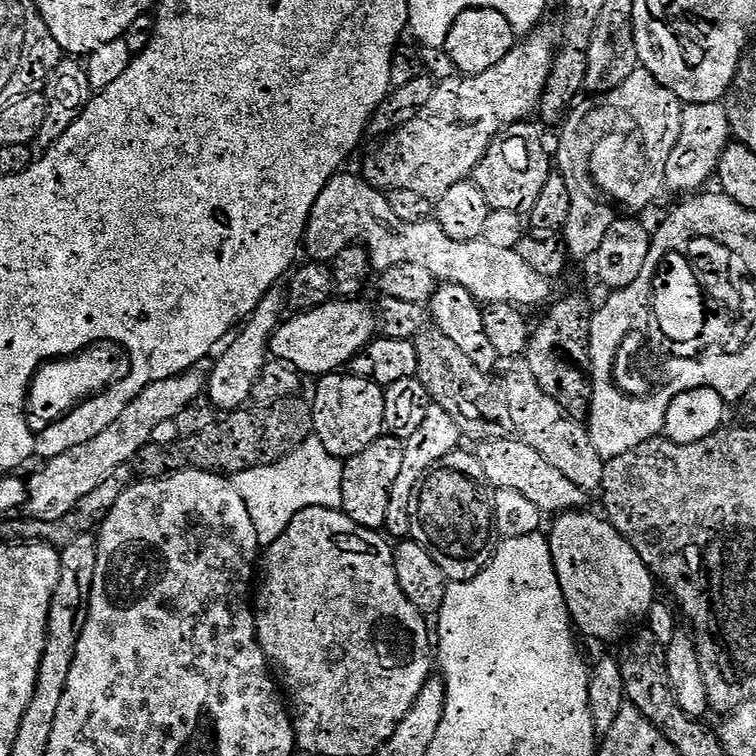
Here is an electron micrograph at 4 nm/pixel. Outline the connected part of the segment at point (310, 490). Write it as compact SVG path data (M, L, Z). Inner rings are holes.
M315 436L297 445L292 455L292 488L244 488L238 494L241 505L248 510L257 531L258 542L267 548L278 540L304 509L341 509L343 502L343 463L332 456Z

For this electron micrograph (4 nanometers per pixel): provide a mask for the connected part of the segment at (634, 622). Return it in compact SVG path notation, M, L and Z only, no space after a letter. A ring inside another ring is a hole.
M584 511L562 512L553 519L556 521L548 532L548 548L552 551L550 562L558 574L560 589L566 598L566 606L572 616L573 625L581 633L584 631L592 640L623 641L629 633L639 629L647 621L657 585L654 583L652 572L624 535L613 524L609 524L603 515L595 516L592 512Z

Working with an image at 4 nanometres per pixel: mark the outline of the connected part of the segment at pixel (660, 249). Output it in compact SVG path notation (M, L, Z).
M716 190L707 192L688 198L692 200L686 201L685 204L674 209L661 222L660 229L655 229L651 233L649 254L638 278L646 278L646 282L650 278L655 278L656 271L659 270L663 259L671 252L683 249L683 244L688 244L691 240L708 240L708 242L728 240L728 244L732 244L733 257L737 252L744 252L744 256L748 256L748 220L752 220L752 216L744 216L744 212L740 212L738 202L734 202L729 196L725 196Z

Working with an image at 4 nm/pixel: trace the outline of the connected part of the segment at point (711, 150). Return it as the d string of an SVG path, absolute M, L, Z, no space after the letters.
M723 103L684 104L678 142L670 154L670 162L666 162L667 191L671 193L679 188L689 188L689 193L699 193L705 187L703 184L716 176L716 167L732 139L732 127Z

